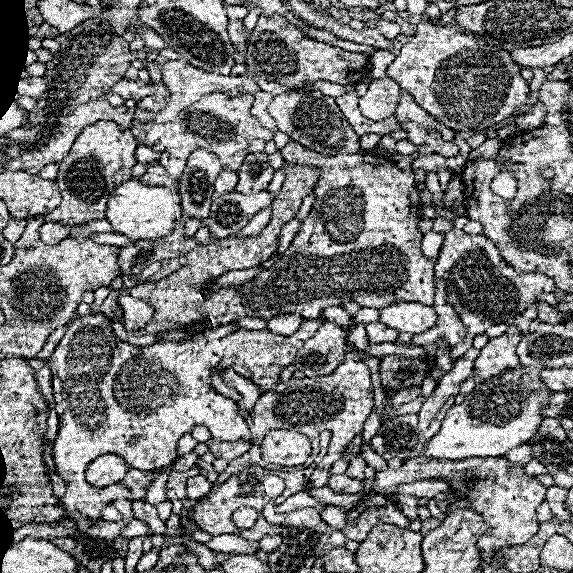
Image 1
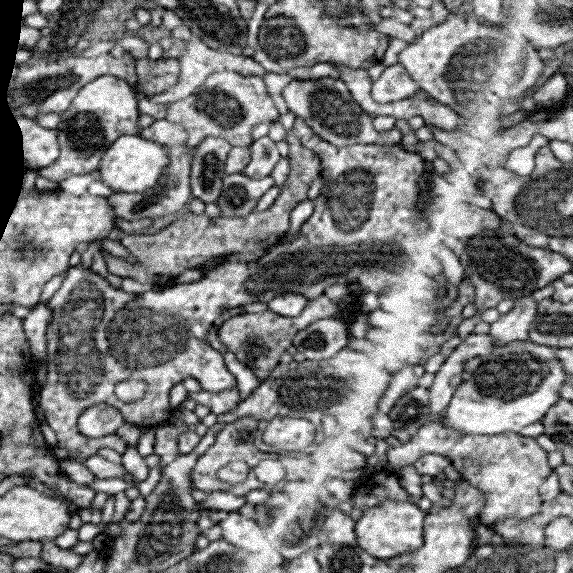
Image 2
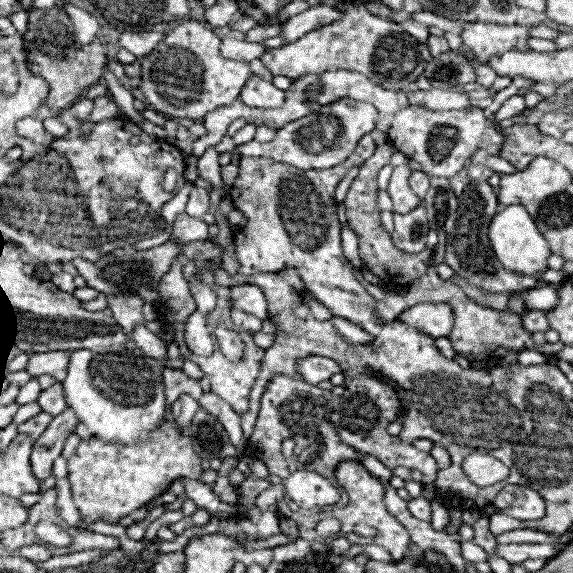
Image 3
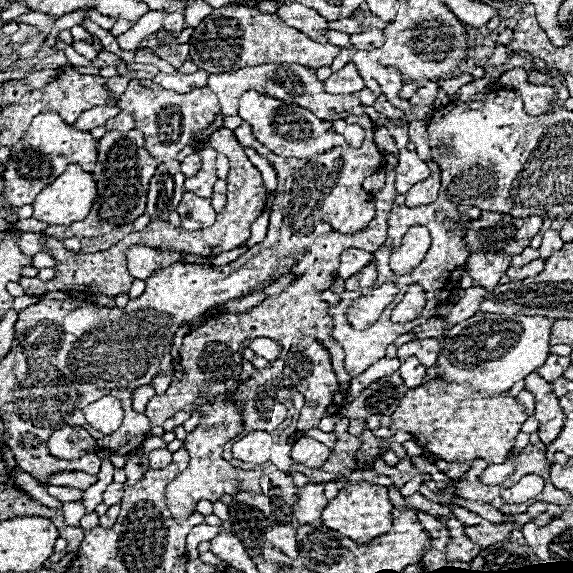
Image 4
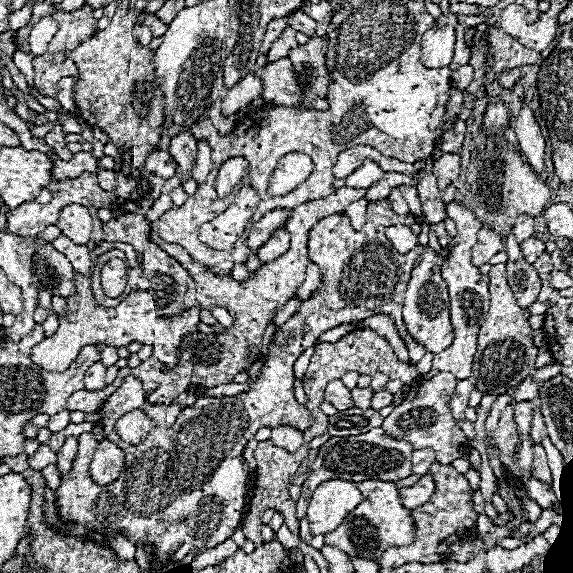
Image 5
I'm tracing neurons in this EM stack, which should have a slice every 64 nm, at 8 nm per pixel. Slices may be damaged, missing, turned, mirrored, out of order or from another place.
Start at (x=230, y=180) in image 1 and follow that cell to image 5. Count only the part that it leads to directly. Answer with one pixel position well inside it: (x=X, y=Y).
(x=381, y=399)

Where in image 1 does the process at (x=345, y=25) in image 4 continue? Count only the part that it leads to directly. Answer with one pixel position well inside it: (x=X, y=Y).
(x=389, y=29)

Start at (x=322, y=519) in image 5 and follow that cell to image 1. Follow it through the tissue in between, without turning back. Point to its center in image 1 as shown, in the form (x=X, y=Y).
(x=139, y=211)

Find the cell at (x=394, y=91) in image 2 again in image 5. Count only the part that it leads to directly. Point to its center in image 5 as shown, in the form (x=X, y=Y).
(x=488, y=244)

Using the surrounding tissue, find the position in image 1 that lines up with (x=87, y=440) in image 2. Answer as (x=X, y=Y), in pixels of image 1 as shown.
(x=97, y=488)

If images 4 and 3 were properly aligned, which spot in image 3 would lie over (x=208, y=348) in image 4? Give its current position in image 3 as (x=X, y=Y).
(x=370, y=401)

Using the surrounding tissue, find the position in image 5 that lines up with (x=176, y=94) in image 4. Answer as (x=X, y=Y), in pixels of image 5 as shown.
(x=449, y=411)

